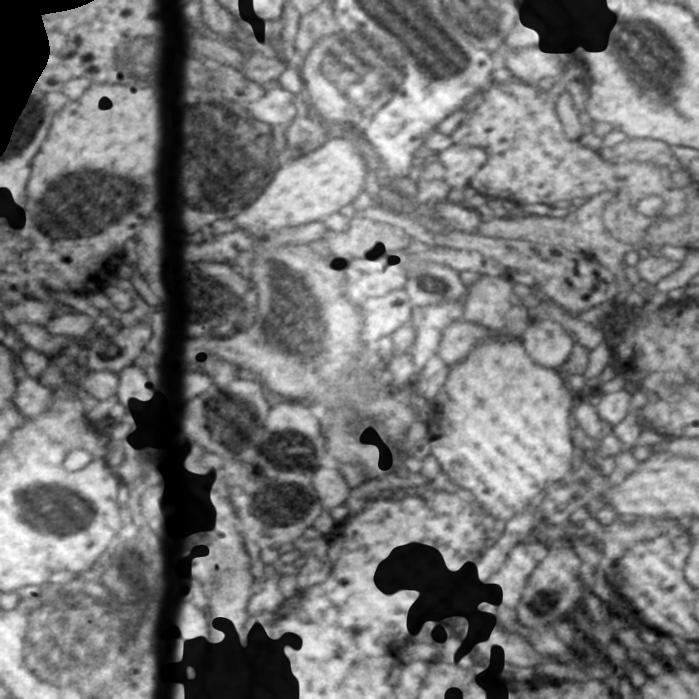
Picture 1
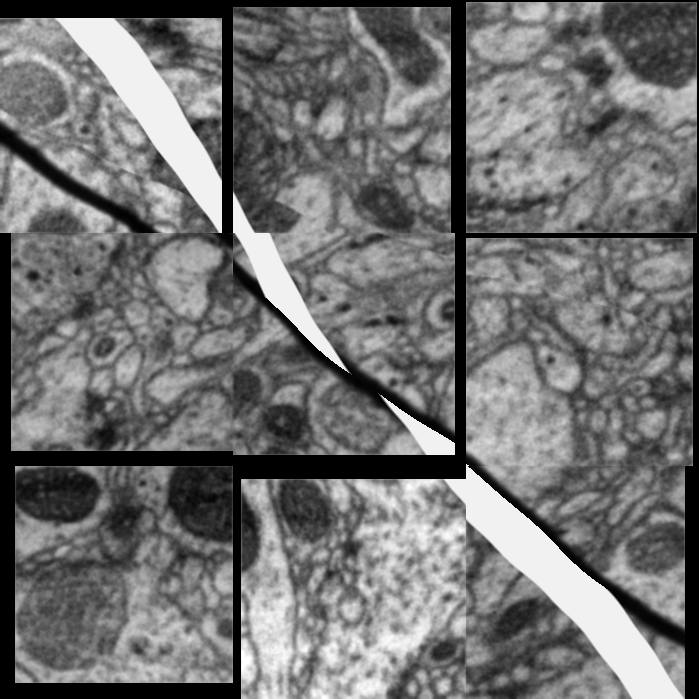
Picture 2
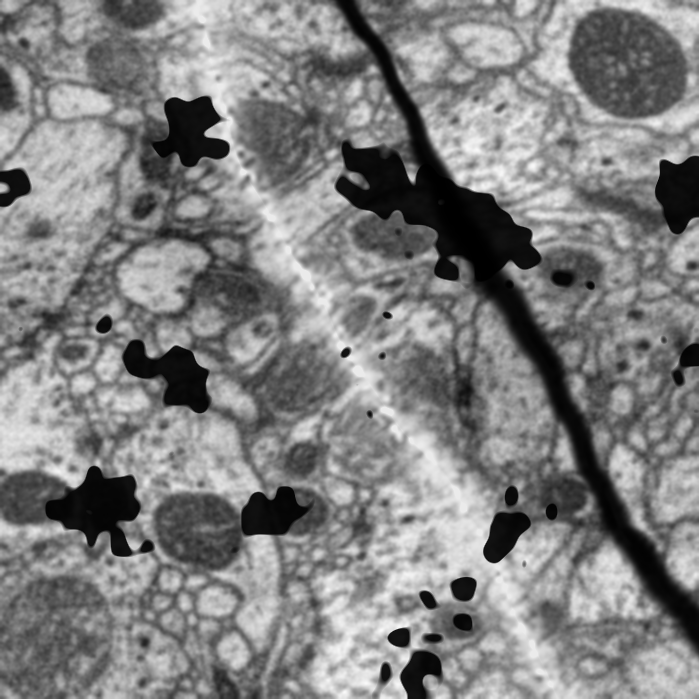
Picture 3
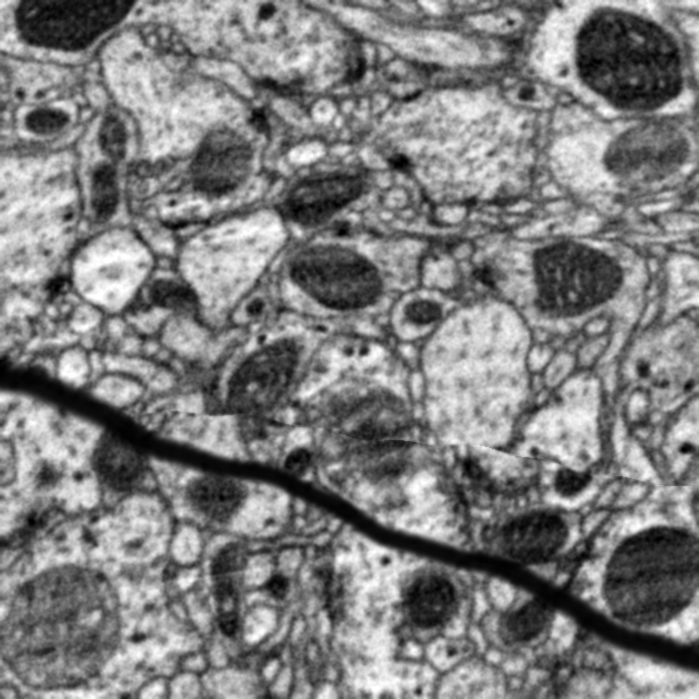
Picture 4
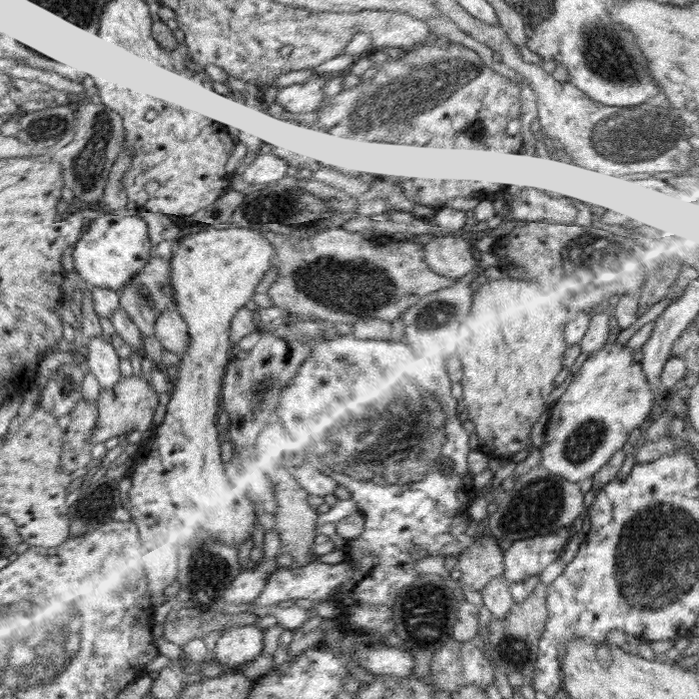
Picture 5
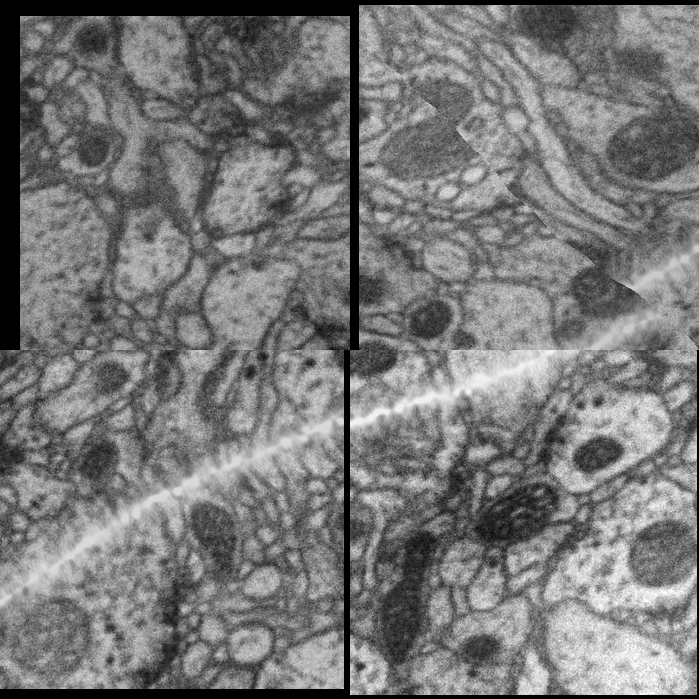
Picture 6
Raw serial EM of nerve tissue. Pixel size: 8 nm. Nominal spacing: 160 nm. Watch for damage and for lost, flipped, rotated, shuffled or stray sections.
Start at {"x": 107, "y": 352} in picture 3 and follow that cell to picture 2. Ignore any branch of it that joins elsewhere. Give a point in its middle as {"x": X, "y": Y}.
{"x": 128, "y": 365}

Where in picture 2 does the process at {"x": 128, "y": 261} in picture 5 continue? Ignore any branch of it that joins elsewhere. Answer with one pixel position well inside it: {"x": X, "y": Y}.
{"x": 182, "y": 272}

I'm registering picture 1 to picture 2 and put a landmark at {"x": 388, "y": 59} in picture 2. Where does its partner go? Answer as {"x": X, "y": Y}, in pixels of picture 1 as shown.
{"x": 396, "y": 48}

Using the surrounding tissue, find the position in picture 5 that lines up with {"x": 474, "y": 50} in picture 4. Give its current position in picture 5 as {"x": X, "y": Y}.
{"x": 480, "y": 17}

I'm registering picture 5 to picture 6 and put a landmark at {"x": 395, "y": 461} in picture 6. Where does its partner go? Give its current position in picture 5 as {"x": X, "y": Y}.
{"x": 389, "y": 468}

